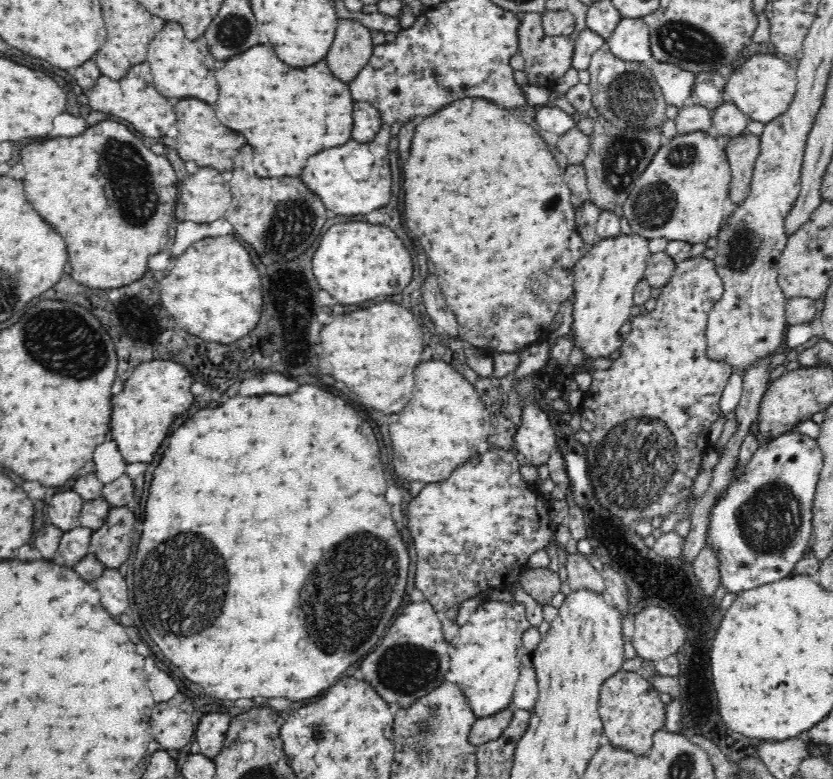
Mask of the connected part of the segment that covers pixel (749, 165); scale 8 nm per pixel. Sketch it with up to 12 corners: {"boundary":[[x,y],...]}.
{"boundary":[[751,134],[725,148],[732,174],[730,200],[750,194],[759,148]]}

